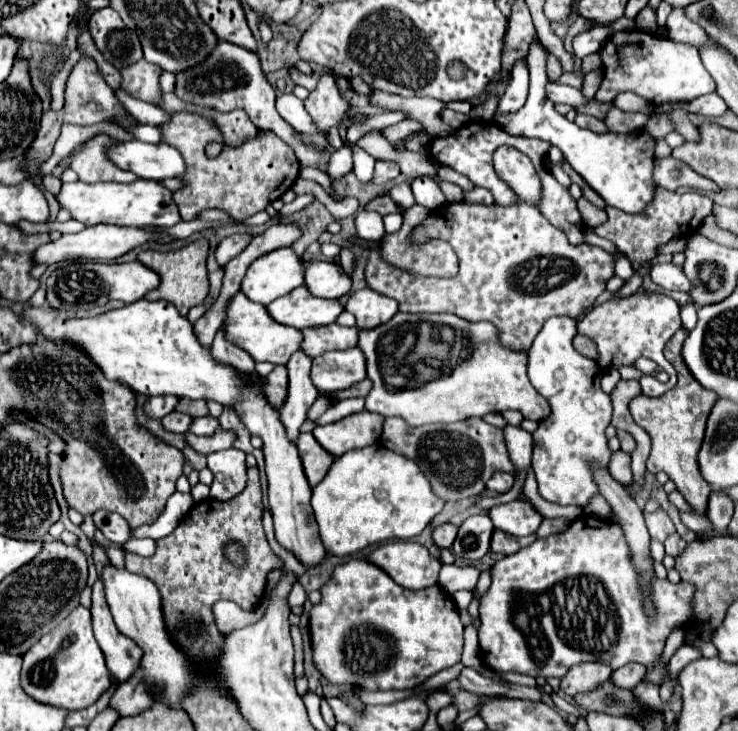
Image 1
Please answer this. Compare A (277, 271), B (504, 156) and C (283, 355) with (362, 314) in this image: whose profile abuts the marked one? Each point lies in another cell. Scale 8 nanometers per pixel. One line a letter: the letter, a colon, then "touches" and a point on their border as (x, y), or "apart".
A: apart
B: touches (385, 296)
C: apart

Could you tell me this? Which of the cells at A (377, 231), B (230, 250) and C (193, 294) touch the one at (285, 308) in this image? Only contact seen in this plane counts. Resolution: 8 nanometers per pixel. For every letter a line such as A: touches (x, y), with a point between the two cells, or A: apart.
A: apart
B: apart
C: apart

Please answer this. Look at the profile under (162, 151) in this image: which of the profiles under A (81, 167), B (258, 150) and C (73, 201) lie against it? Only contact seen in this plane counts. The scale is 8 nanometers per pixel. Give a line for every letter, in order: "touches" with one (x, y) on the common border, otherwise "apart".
A: touches (117, 165)
B: touches (180, 153)
C: touches (150, 178)

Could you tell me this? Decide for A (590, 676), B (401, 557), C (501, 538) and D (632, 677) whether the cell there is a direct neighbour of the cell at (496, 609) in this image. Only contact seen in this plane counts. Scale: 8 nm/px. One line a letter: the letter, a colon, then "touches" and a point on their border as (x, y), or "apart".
A: touches (588, 662)
B: apart
C: touches (521, 548)
D: touches (632, 662)

